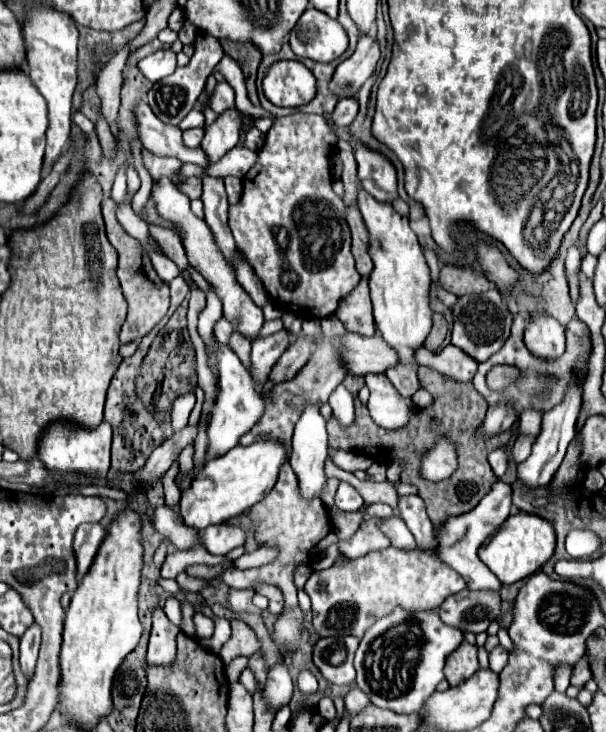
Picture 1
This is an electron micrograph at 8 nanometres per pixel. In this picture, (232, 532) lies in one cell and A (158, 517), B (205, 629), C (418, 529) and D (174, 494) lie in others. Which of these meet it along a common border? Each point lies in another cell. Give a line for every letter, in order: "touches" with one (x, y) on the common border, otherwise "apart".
A: touches (198, 537)
B: apart
C: apart
D: apart

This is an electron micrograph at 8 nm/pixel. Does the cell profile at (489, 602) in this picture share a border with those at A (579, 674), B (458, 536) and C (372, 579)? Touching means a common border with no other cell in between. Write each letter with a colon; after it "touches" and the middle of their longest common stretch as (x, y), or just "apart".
A: apart
B: touches (482, 589)
C: touches (451, 595)

